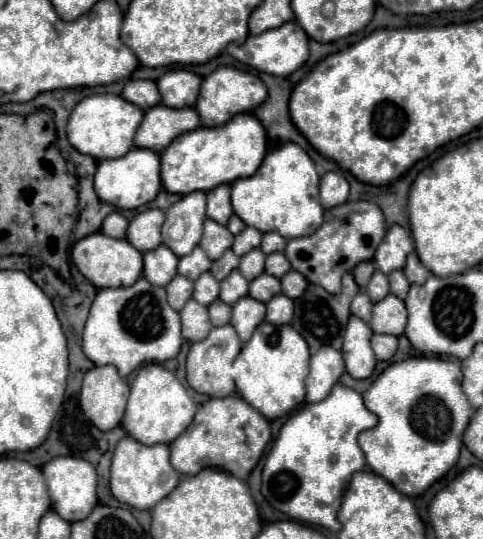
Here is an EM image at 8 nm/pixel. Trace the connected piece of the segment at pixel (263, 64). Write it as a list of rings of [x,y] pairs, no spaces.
[[[287,21],[285,25],[277,29],[269,29],[261,35],[249,35],[245,43],[227,45],[227,53],[235,57],[239,63],[249,65],[257,71],[277,75],[277,77],[287,77],[309,59],[309,37],[301,29],[301,25],[297,25],[297,21]]]

